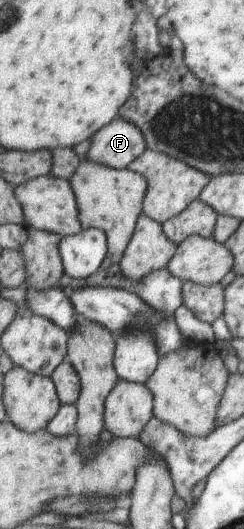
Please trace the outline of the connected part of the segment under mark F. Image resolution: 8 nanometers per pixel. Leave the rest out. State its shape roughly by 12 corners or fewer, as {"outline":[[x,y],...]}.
{"outline":[[115,117],[92,135],[84,157],[127,168],[146,148],[145,136]]}

